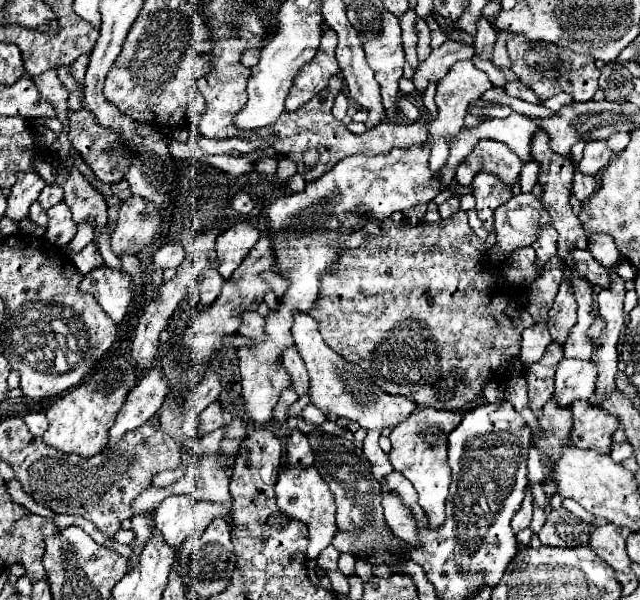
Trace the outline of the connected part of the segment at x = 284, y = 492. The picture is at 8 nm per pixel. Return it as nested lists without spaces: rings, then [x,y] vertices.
[[[311,467],[305,471],[297,469],[283,469],[279,473],[277,485],[275,485],[275,497],[277,497],[277,509],[287,517],[287,519],[299,519],[301,523],[307,525],[309,529],[309,547],[305,551],[305,561],[309,563],[311,559],[319,557],[319,553],[331,545],[331,539],[337,531],[335,525],[335,503],[333,495],[329,491],[329,485],[321,479],[321,475]]]

